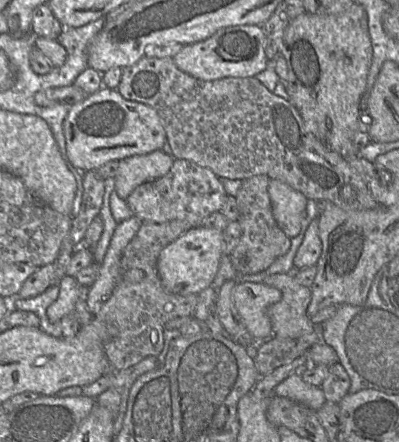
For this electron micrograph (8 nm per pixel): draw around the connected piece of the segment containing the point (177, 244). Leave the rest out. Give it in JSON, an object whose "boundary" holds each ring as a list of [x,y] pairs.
{"boundary":[[[195,226],[168,244],[158,257],[157,267],[163,287],[172,294],[199,294],[211,286],[224,255],[224,232]]]}

